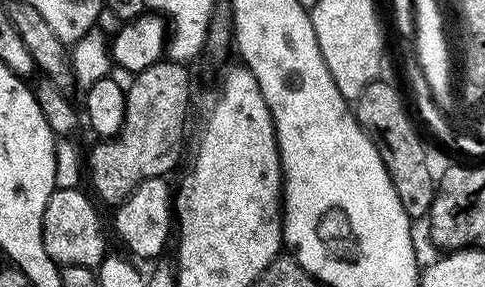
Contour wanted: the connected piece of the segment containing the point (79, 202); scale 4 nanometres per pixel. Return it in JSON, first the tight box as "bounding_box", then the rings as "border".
{"bounding_box":[44,187,108,269],"border":[[[81,187],[57,189],[48,198],[48,206],[44,210],[44,250],[60,266],[88,266],[97,269],[108,255],[106,236],[102,233],[102,220],[94,209],[95,201],[82,193]]]}

